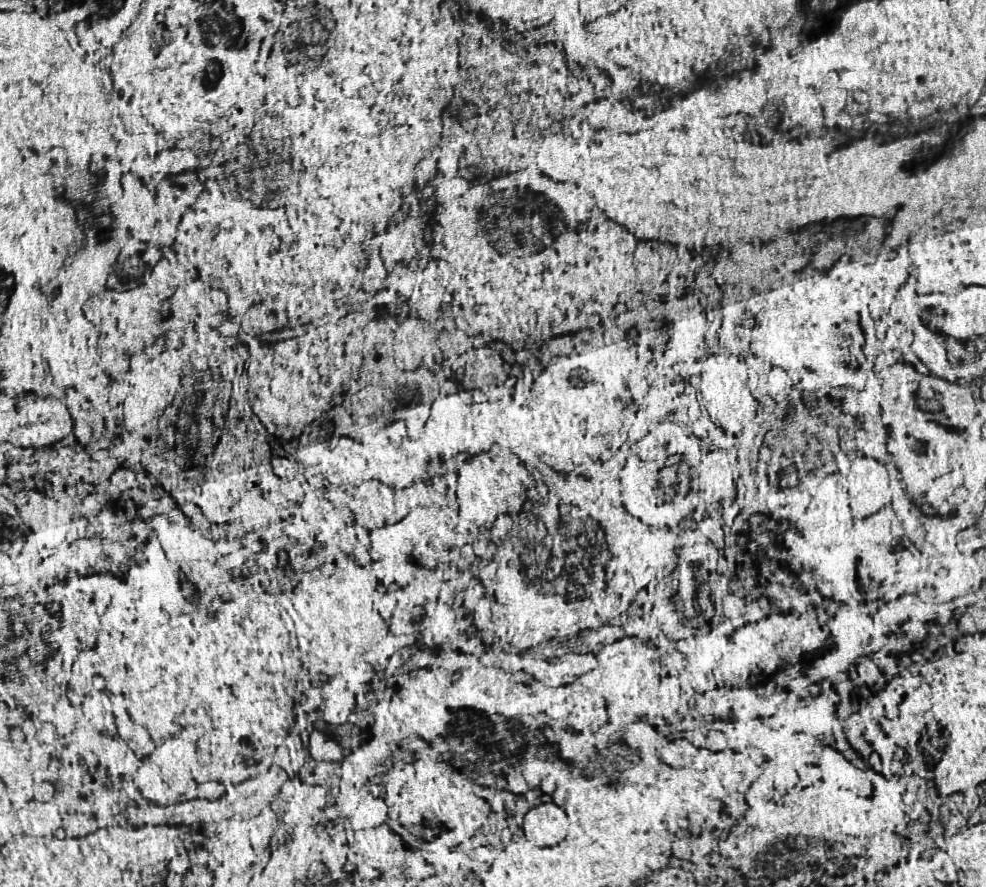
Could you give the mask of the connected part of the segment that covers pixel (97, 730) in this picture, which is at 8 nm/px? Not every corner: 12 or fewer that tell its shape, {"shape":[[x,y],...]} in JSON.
{"shape":[[107,691],[85,697],[53,807],[69,837],[121,821],[139,763]]}

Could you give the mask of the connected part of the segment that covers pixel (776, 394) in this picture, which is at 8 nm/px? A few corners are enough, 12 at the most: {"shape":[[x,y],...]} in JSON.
{"shape":[[785,371],[769,373],[767,391],[775,401],[789,397],[791,379]]}

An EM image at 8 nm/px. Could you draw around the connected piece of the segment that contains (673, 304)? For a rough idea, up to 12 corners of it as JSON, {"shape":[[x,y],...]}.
{"shape":[[649,299],[565,349],[531,387],[473,403],[469,453],[521,443],[599,461],[621,409],[697,359],[707,309]]}

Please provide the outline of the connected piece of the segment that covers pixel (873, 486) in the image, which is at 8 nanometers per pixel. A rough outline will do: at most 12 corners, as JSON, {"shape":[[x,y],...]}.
{"shape":[[855,459],[847,481],[855,517],[891,501],[891,469]]}

